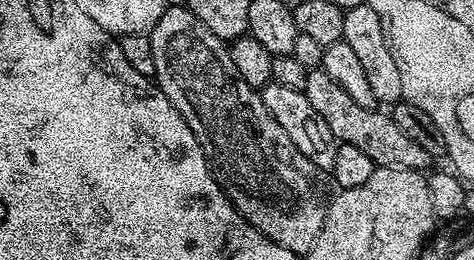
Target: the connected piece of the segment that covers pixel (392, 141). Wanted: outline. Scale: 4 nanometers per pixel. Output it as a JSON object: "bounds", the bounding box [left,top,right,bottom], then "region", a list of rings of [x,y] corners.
{"bounds":[304,70,431,172],"region":[[[309,70],[304,92],[307,100],[311,100],[315,107],[315,112],[319,112],[323,120],[327,120],[327,128],[331,128],[338,143],[355,144],[355,148],[360,148],[366,156],[371,156],[374,167],[386,166],[422,172],[430,169],[428,166],[431,165],[431,159],[428,152],[421,145],[415,144],[411,136],[400,130],[399,124],[395,124],[392,116],[388,113],[380,114],[380,109],[377,108],[368,110],[355,104],[355,100],[351,100],[351,96],[347,96],[347,92],[343,92],[343,88],[339,88],[339,84],[335,84],[335,80],[331,80],[331,76],[327,76],[325,70]]]}

